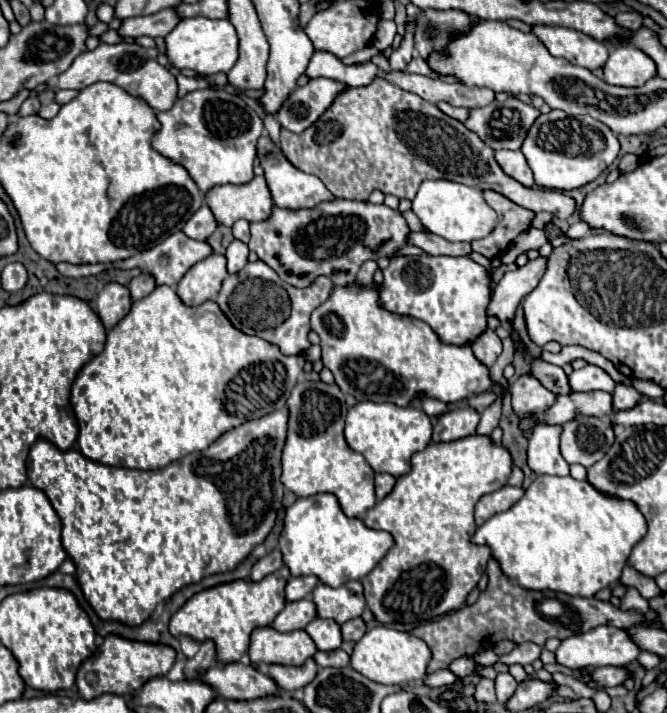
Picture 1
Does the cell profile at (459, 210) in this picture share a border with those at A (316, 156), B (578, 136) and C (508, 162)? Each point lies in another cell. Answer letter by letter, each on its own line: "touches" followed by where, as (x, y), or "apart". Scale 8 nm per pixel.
A: touches (446, 179)
B: apart
C: apart

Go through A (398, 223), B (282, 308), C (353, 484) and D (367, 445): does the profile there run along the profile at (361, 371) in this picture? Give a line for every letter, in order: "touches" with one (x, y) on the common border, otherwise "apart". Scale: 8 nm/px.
A: touches (344, 286)
B: touches (318, 306)
C: touches (339, 388)
D: touches (384, 402)

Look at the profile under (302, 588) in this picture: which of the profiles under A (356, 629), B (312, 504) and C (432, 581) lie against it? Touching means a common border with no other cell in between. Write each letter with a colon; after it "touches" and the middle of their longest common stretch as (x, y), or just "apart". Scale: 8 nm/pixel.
A: apart
B: touches (307, 575)
C: touches (314, 588)

